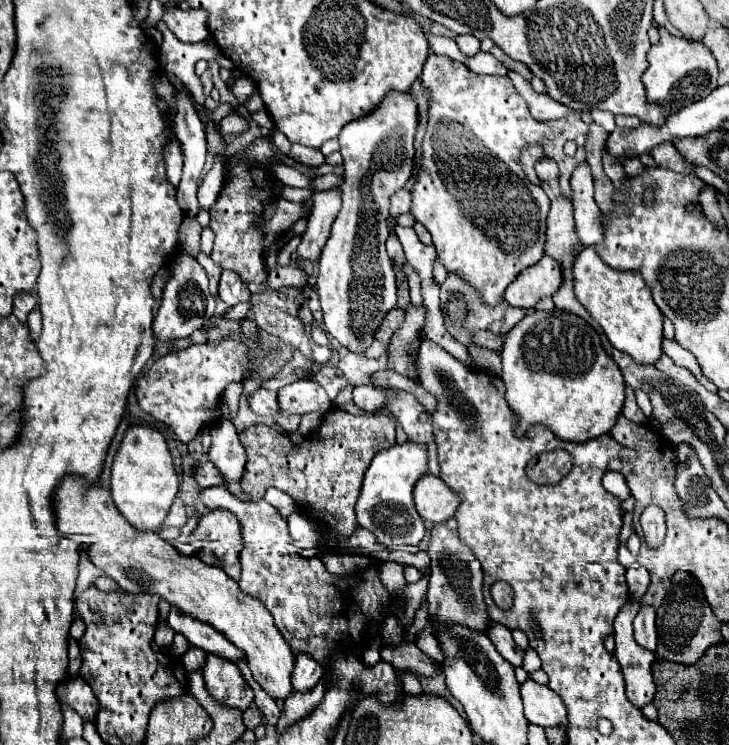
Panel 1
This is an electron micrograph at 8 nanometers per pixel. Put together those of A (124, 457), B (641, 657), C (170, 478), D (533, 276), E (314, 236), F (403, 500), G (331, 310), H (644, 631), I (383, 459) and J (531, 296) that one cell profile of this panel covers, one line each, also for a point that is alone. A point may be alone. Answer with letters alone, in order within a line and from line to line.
A C
B
D J
E
F I
G
H

